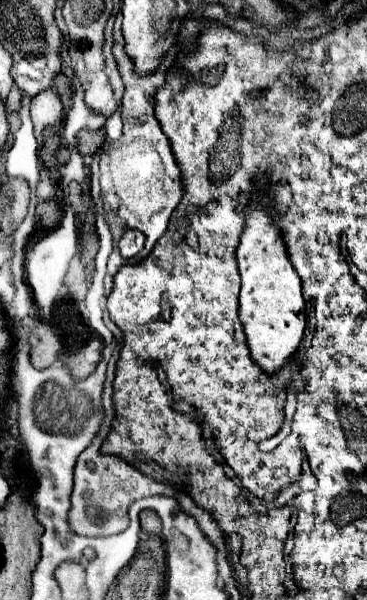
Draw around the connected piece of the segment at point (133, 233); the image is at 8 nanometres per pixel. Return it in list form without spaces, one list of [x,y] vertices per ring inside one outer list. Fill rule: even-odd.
[[[126,230],[120,244],[118,244],[118,248],[120,248],[124,258],[132,258],[144,248],[144,240],[146,238],[144,238],[144,234],[140,230]]]

